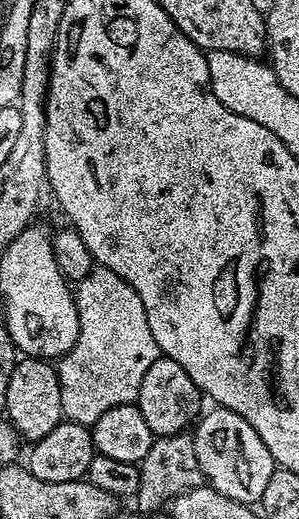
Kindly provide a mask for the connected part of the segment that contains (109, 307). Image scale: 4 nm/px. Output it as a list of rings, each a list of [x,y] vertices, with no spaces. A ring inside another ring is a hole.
[[[94,267],[75,288],[79,338],[73,351],[56,365],[63,398],[62,417],[75,424],[93,425],[111,406],[136,401],[143,374],[159,359],[159,349],[147,324],[143,298],[119,274]]]

